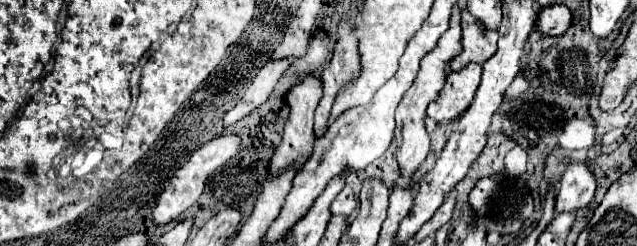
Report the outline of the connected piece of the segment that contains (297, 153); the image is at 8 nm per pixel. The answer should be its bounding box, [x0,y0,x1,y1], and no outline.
[269,74,323,176]

